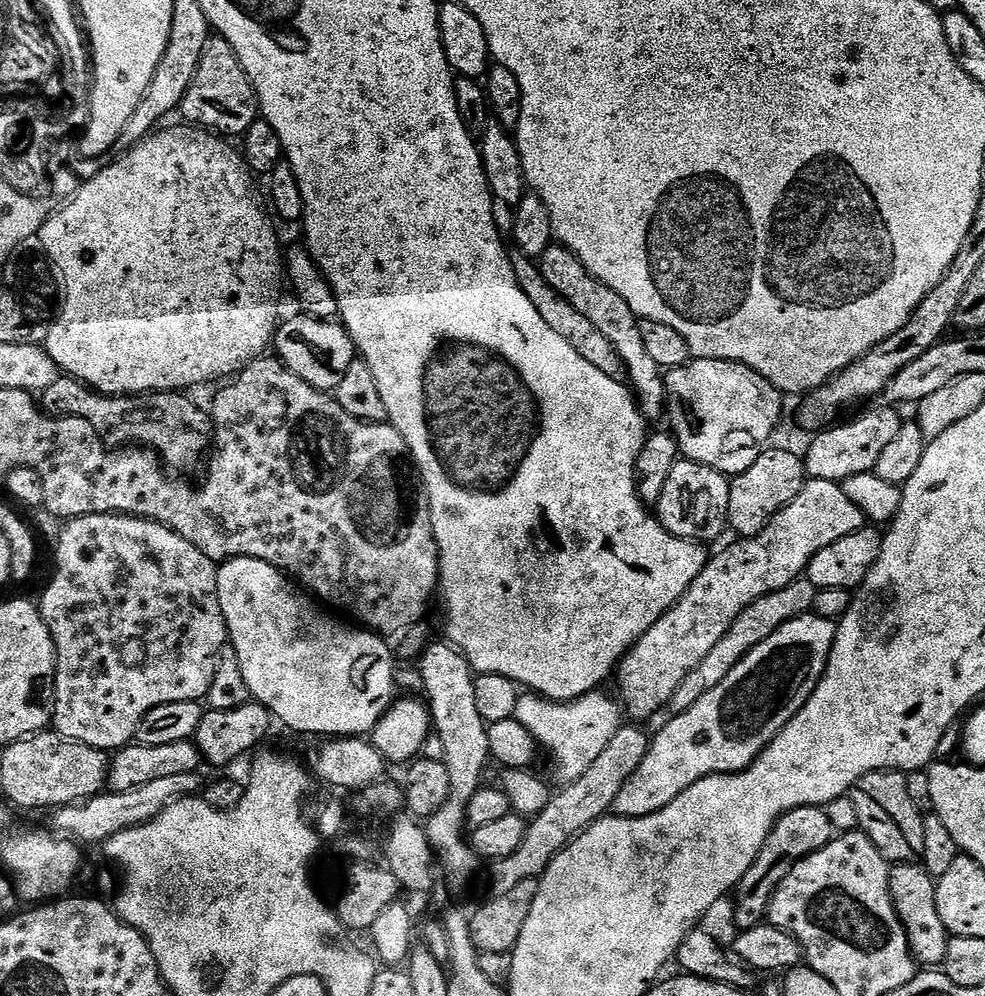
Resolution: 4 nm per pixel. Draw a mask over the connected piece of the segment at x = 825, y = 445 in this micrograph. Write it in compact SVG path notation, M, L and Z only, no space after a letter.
M879 406L873 412L868 412L865 416L860 416L857 420L852 420L849 424L845 422L837 423L835 426L829 426L813 435L808 444L808 453L803 453L805 473L814 480L835 480L842 482L846 478L854 478L854 474L866 474L872 471L874 462L878 462L878 457L882 455L882 450L898 434L902 423L902 417L899 416L897 409L892 406Z

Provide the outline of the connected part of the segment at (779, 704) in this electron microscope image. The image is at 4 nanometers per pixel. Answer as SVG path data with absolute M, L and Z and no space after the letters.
M815 614L799 616L790 622L786 622L777 632L770 634L766 642L758 642L746 658L710 690L710 694L698 698L686 714L678 714L668 718L668 721L660 728L657 736L651 737L646 758L642 758L642 764L618 790L618 798L614 798L612 812L617 816L626 818L642 818L655 812L664 812L672 808L674 798L682 794L682 790L690 790L694 782L698 782L707 776L717 776L727 772L744 772L760 757L760 751L777 736L802 710L802 706L810 698L810 694L818 686L818 682L824 677L824 671L830 658L830 650L834 646L837 621L827 620Z

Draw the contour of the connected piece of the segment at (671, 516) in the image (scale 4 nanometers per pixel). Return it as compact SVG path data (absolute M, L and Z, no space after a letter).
M683 458L677 460L666 478L662 498L654 506L661 526L670 534L683 540L709 542L729 531L730 480L724 473L705 464Z

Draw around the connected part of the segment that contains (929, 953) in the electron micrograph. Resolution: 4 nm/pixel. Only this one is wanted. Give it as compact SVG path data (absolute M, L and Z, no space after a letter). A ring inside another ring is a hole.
M919 863L898 864L889 871L890 894L896 913L908 935L908 947L913 961L920 966L940 966L946 958L946 946L950 935L948 928L938 918L936 880Z

